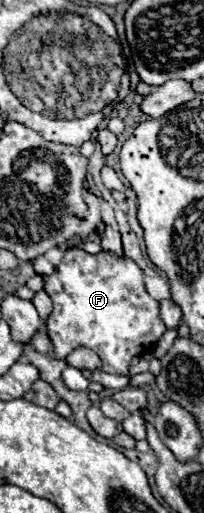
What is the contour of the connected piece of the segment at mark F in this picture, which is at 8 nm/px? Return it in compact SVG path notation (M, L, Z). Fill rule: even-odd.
M70 249L56 273L44 277L44 283L44 291L54 301L46 331L60 359L84 345L98 353L104 373L126 375L132 357L150 351L166 331L158 315L158 301L146 293L142 271L130 259L118 259L106 251L90 255L84 249Z

